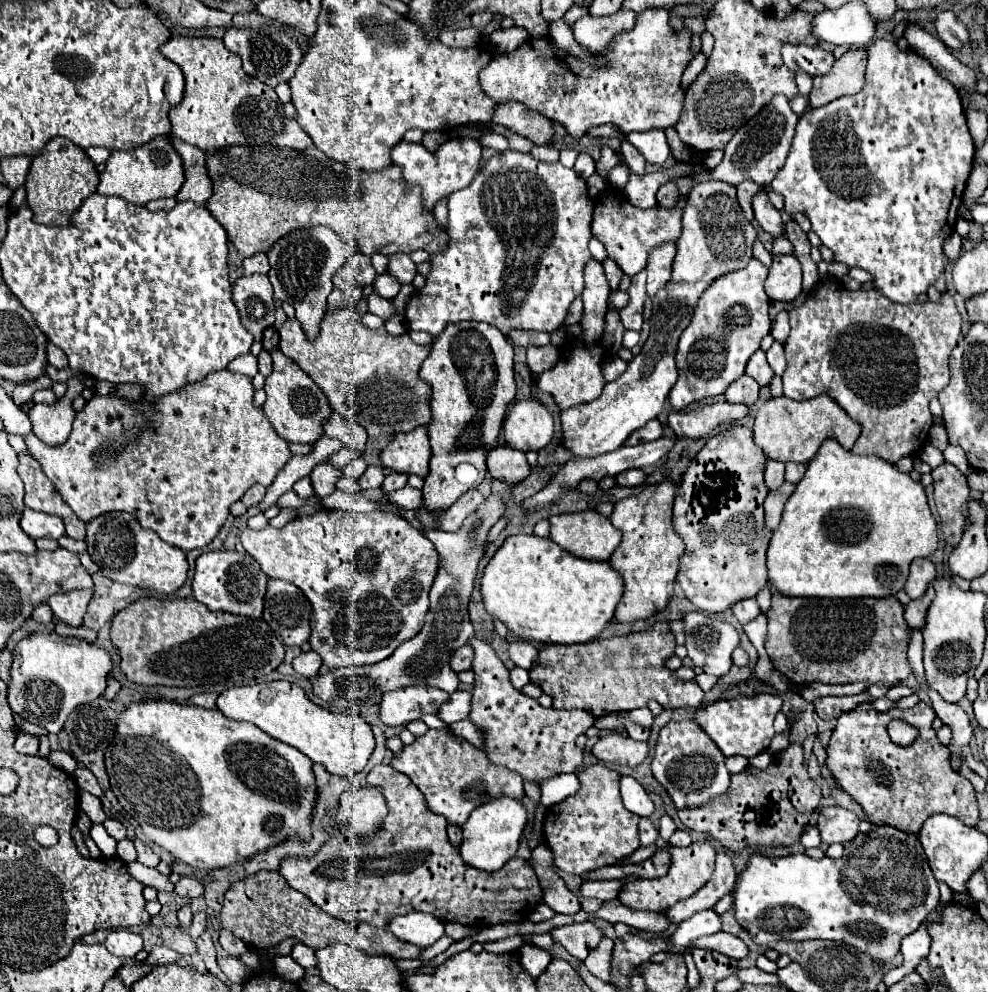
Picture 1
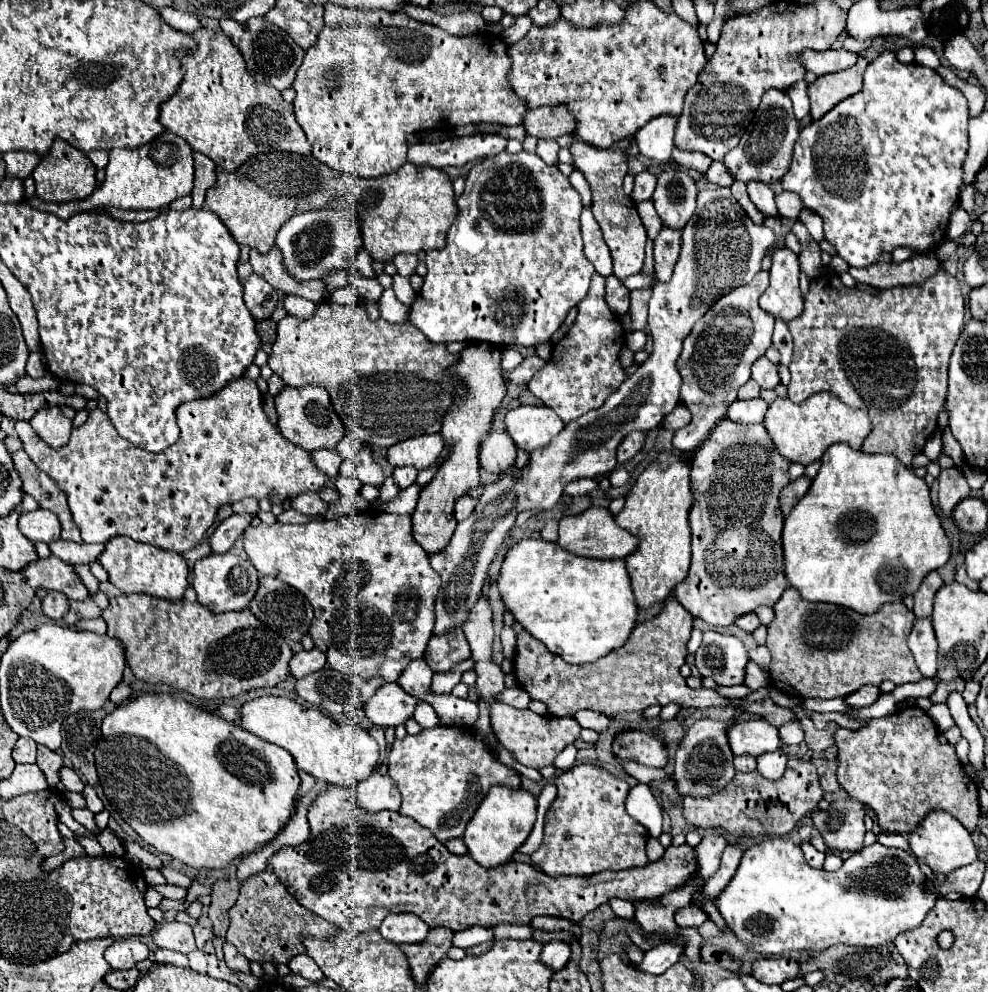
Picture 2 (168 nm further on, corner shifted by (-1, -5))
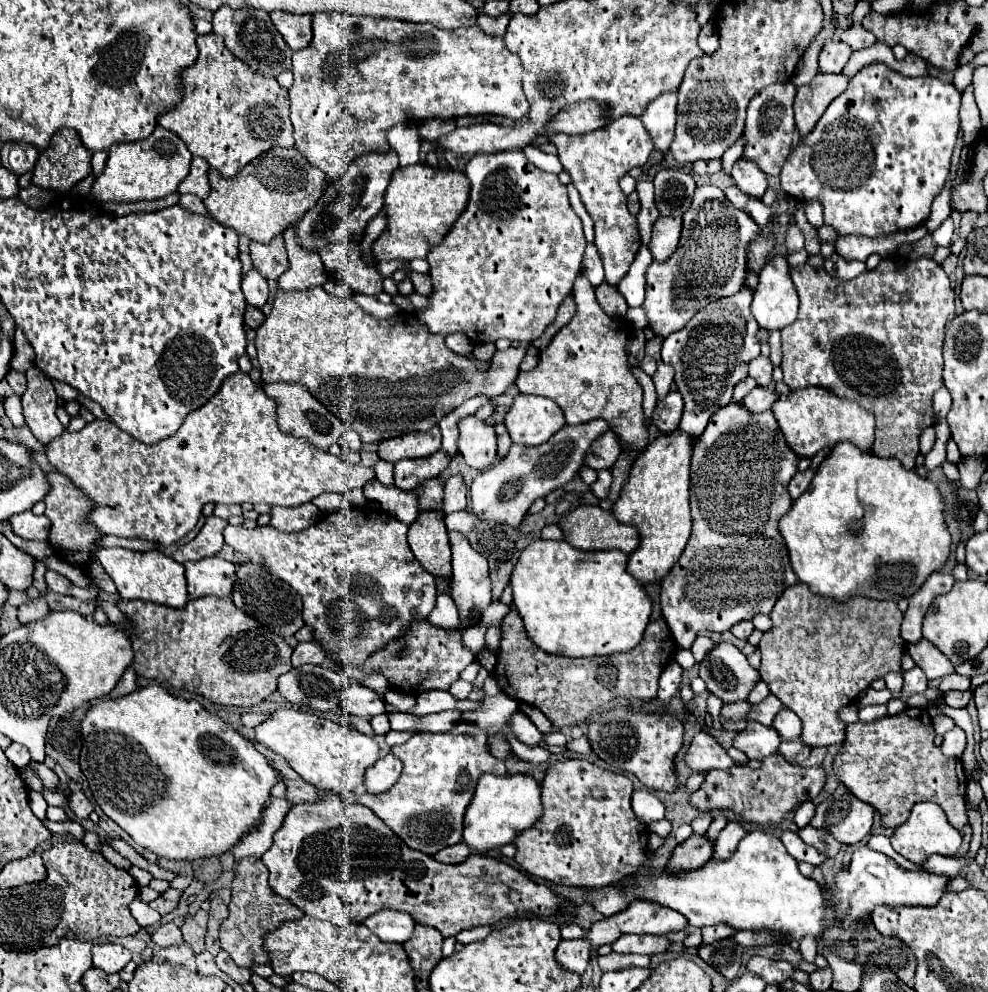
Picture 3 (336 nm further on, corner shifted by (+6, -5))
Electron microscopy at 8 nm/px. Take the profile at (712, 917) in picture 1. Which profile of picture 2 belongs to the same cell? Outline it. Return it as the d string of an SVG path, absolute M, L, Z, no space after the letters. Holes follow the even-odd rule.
M657 945L649 951L645 951L645 957L641 963L631 963L635 971L649 973L649 975L661 975L665 973L671 965L679 961L679 955L683 955L683 949L679 945Z

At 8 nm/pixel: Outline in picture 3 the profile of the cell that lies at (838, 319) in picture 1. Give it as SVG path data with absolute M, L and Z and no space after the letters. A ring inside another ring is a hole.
M884 257L874 271L866 271L850 281L830 277L824 269L812 269L810 265L790 271L800 297L800 313L796 323L782 329L784 383L790 391L816 385L840 399L856 401L876 417L876 439L870 451L878 457L898 457L906 469L914 469L918 435L934 423L932 395L944 385L944 325L954 319L956 299L948 275L928 257Z

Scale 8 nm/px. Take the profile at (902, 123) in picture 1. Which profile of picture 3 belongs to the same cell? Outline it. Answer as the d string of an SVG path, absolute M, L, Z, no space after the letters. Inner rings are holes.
M870 63L870 65L862 67L850 79L850 87L830 103L830 107L820 117L820 121L816 123L812 133L802 137L802 141L794 147L794 151L790 153L790 157L786 159L786 163L782 167L780 185L788 195L796 197L798 201L820 201L820 205L824 209L824 225L832 227L838 233L838 237L862 235L862 237L876 239L880 235L890 235L890 233L898 233L898 231L916 229L928 219L930 205L932 205L934 197L942 191L942 187L944 187L944 183L950 175L952 153L954 153L956 137L958 137L958 129L960 129L960 115L958 115L960 103L962 103L962 93L952 83L944 83L936 77L904 77L904 75L892 71L890 67L886 67L884 63Z

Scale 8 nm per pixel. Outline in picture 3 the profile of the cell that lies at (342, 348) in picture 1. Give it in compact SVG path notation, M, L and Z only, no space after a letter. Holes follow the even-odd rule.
M322 287L290 293L278 291L270 315L266 317L262 329L256 331L256 349L264 383L284 381L306 385L330 413L340 417L360 435L362 443L380 443L414 431L430 431L442 417L466 399L478 393L488 397L504 393L518 379L520 363L526 353L524 347L498 351L492 359L492 367L482 373L468 357L450 351L444 345L442 335L430 335L430 331L414 319L414 313L400 311L390 319L374 319L364 313L354 299L328 295Z

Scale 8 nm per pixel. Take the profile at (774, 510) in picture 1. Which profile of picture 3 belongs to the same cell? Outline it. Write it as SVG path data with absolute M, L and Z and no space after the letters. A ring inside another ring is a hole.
M806 469L806 471L802 471L802 473L798 471L798 473L792 477L790 485L788 485L790 497L792 497L792 499L798 499L798 497L808 489L812 477L814 477L814 471L812 471L812 469Z

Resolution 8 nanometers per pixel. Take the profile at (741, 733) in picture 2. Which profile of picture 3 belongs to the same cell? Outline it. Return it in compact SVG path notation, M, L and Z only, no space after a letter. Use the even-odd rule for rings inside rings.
M748 721L746 729L736 733L734 747L744 751L748 755L748 759L762 761L762 759L766 759L778 751L780 741L782 739L774 727L766 727L762 723Z

